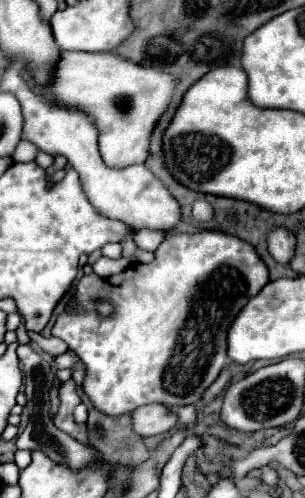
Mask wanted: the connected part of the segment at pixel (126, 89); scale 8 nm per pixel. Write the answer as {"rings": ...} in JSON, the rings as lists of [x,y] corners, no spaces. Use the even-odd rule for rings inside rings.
{"rings":[[[60,51],[62,59],[56,67],[56,81],[44,89],[44,95],[50,101],[56,101],[60,105],[70,105],[76,109],[86,111],[98,131],[100,131],[100,153],[104,163],[114,167],[126,167],[134,163],[144,163],[150,153],[150,137],[154,127],[158,125],[160,117],[168,111],[168,105],[172,103],[174,89],[176,89],[176,75],[164,73],[160,69],[136,65],[134,61],[128,61],[114,53],[80,53],[80,51]]]}

